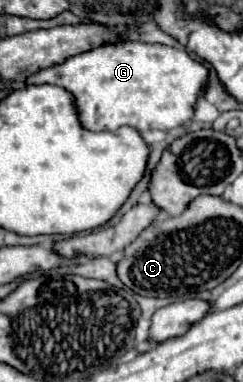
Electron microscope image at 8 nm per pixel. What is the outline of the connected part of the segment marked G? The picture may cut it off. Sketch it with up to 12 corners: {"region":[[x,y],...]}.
{"region":[[121,41],[33,73],[89,131],[171,131],[209,71]]}

